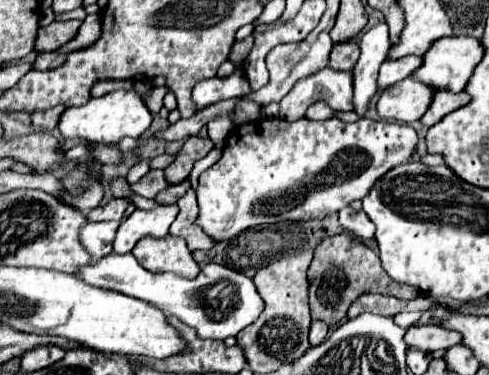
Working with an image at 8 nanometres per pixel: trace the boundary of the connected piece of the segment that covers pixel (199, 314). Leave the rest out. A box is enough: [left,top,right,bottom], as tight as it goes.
[75,252,263,340]

